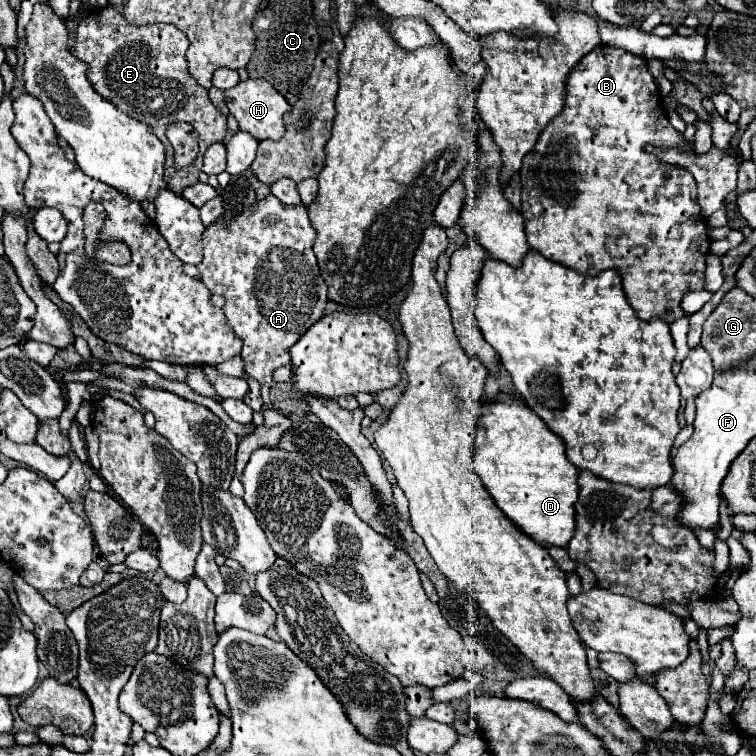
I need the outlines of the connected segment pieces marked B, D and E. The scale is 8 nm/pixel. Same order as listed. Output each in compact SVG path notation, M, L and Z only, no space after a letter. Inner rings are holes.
M598 45L572 69L566 89L564 111L546 125L520 169L520 211L526 221L528 245L546 259L558 261L582 275L596 277L608 269L618 271L628 303L642 321L660 317L666 323L674 323L686 317L682 309L684 295L688 291L706 289L704 271L706 255L710 253L710 237L696 199L696 181L692 173L660 161L648 147L676 147L694 153L694 143L670 125L646 59L630 51Z
M498 391L494 401L482 399L482 415L474 437L474 467L484 487L502 509L502 513L516 523L526 535L542 545L566 547L574 533L574 503L578 499L578 469L568 461L564 441L554 435L544 421L520 399L516 393Z
M112 5L98 9L80 21L76 43L72 47L72 55L76 55L80 61L86 61L88 79L94 89L132 119L144 121L144 125L148 125L150 131L164 143L166 183L178 195L184 187L198 181L198 175L202 173L202 157L208 145L222 141L226 135L226 117L212 105L208 91L194 83L194 79L188 75L186 51L188 39L180 29L172 25L136 27L128 23L124 15ZM174 121L190 123L200 135L200 153L190 169L182 171L172 167L174 153L166 139L166 127Z

